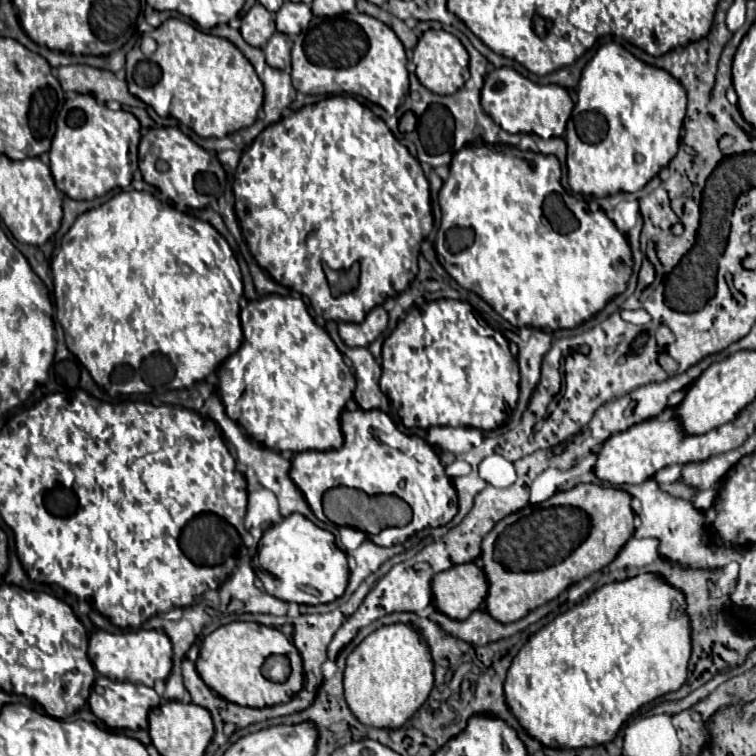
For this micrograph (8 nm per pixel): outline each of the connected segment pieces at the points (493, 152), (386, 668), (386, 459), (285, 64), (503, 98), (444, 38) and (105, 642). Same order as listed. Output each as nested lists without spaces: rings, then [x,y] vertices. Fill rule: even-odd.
[[[481,145],[481,147],[465,147],[465,149],[461,149],[461,153],[453,155],[451,175],[449,175],[449,179],[443,183],[443,187],[439,191],[439,205],[441,205],[441,213],[443,213],[441,231],[445,233],[445,231],[449,231],[449,229],[459,225],[459,227],[473,229],[473,233],[475,233],[473,245],[455,243],[455,239],[451,243],[451,239],[447,239],[447,235],[445,235],[447,249],[439,253],[439,261],[441,261],[443,269],[463,289],[469,289],[469,291],[477,293],[485,303],[489,303],[513,327],[535,327],[535,329],[551,329],[551,331],[555,331],[555,329],[573,329],[573,327],[589,321],[595,313],[599,313],[607,305],[607,301],[611,301],[615,295],[623,293],[625,287],[627,287],[627,281],[631,277],[633,259],[631,259],[631,249],[629,249],[627,239],[619,233],[615,223],[601,209],[599,211],[589,211],[586,202],[576,199],[567,192],[561,185],[560,178],[561,166],[554,155],[541,155],[541,153],[533,153],[533,151],[521,151],[521,149],[511,147],[511,145]]]
[[[385,625],[365,637],[347,657],[345,699],[351,713],[367,727],[403,727],[427,701],[433,687],[433,663],[429,647],[411,625]]]
[[[358,408],[355,411],[344,410],[341,414],[341,431],[343,433],[343,447],[331,451],[303,451],[291,459],[291,479],[303,491],[309,507],[313,509],[315,517],[321,519],[321,495],[331,487],[357,487],[367,495],[387,493],[397,495],[412,507],[413,517],[409,524],[401,528],[387,528],[376,535],[369,535],[369,539],[381,547],[401,545],[407,537],[415,531],[425,527],[439,527],[449,523],[457,513],[457,491],[451,479],[445,475],[445,468],[441,465],[439,456],[432,447],[421,437],[407,437],[401,433],[392,419],[378,409],[365,411]]]
[[[275,33],[263,47],[265,59],[271,67],[281,71],[291,71],[291,41],[283,33]]]
[[[509,67],[489,69],[481,91],[481,105],[485,113],[507,133],[535,133],[541,139],[563,137],[573,111],[573,101],[563,87],[537,85]]]
[[[429,29],[421,35],[415,47],[415,55],[413,55],[413,63],[417,67],[415,73],[419,81],[437,95],[453,95],[457,89],[463,87],[465,83],[463,69],[467,67],[467,61],[469,61],[469,55],[465,47],[461,45],[461,41],[447,31],[435,31],[435,29]]]
[[[137,629],[125,633],[95,631],[88,641],[87,654],[93,667],[111,681],[133,681],[153,687],[157,679],[167,679],[173,668],[173,646],[165,633],[155,629]],[[97,659],[97,665],[95,665]]]

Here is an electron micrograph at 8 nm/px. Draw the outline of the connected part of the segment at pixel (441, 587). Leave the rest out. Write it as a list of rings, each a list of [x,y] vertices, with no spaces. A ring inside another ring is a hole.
[[[475,563],[455,565],[453,569],[441,571],[441,573],[437,573],[433,577],[431,591],[433,591],[433,601],[435,601],[437,611],[441,611],[443,615],[447,615],[449,619],[465,621],[485,601],[485,595],[487,595],[487,579],[483,575],[483,569],[477,567]]]

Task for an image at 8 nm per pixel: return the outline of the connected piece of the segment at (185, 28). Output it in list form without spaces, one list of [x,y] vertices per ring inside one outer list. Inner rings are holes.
[[[167,19],[149,35],[159,45],[149,59],[137,47],[126,55],[129,93],[151,105],[157,115],[175,117],[199,137],[227,137],[253,125],[263,105],[263,85],[253,65],[231,41],[201,33],[179,19]]]

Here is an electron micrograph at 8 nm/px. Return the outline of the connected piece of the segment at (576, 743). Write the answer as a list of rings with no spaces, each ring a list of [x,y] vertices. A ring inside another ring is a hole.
[[[643,573],[643,575],[637,575],[637,577],[621,581],[621,583],[603,585],[601,589],[597,589],[589,597],[585,597],[581,603],[577,603],[573,609],[561,613],[549,625],[545,625],[535,635],[531,635],[531,639],[519,649],[519,653],[515,655],[515,659],[511,661],[511,667],[507,671],[505,701],[511,709],[511,713],[521,723],[521,727],[527,731],[527,735],[537,739],[543,747],[551,747],[551,749],[593,747],[595,743],[601,745],[601,743],[611,741],[615,737],[615,733],[621,729],[621,725],[625,723],[625,719],[629,715],[633,715],[641,705],[645,705],[645,703],[649,703],[649,701],[653,701],[669,691],[677,691],[685,683],[685,677],[687,677],[685,661],[689,663],[689,655],[691,655],[689,621],[685,619],[685,607],[681,607],[681,593],[677,593],[677,589],[669,589],[669,585],[665,585],[665,581],[657,581],[657,575]]]

